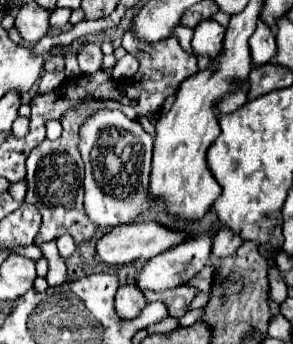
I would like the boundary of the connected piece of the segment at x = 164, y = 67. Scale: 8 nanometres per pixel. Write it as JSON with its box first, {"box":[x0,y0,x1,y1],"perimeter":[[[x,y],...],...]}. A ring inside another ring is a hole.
{"box":[117,33,197,116],"perimeter":[[[125,33],[123,35],[123,49],[131,55],[139,55],[139,73],[127,83],[119,83],[117,89],[123,93],[123,95],[129,95],[129,99],[135,99],[138,101],[137,105],[143,107],[143,116],[154,114],[159,111],[161,103],[177,91],[179,83],[185,81],[189,75],[193,75],[193,71],[197,69],[197,59],[187,53],[177,37],[169,37],[165,41],[159,41],[155,45],[147,45],[147,43],[139,43],[131,33]]]}

